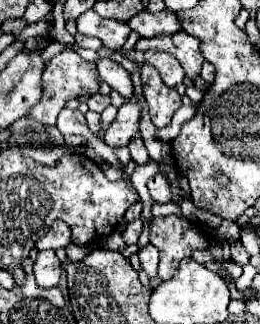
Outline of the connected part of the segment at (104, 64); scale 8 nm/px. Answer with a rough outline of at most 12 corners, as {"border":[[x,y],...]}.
{"border":[[110,58],[98,60],[100,78],[120,96],[132,96],[130,74]]}

